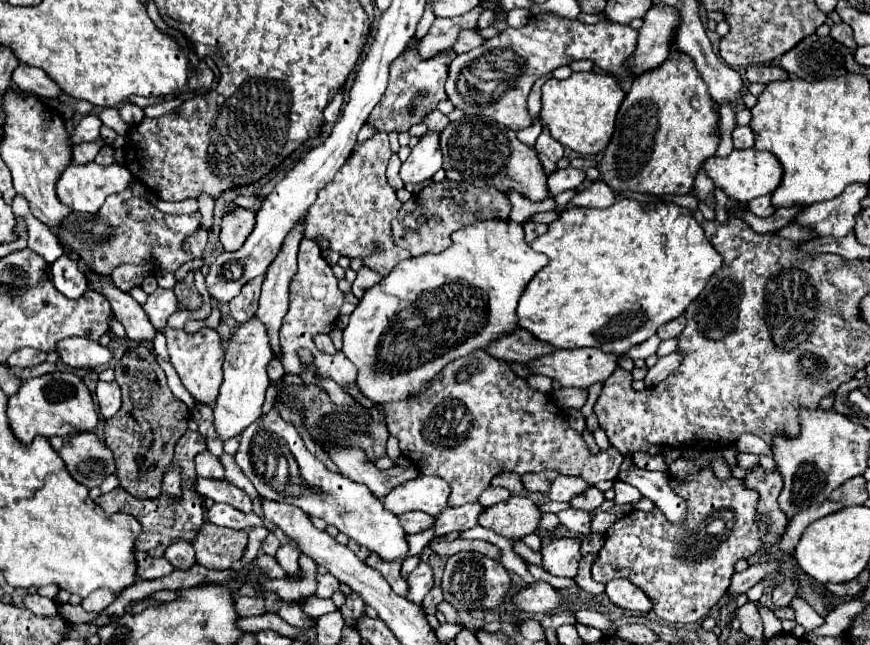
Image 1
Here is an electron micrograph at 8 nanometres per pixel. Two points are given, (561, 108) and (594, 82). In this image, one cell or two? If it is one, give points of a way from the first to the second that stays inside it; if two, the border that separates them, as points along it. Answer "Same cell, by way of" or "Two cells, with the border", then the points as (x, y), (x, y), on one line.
Same cell, by way of (567, 107)

